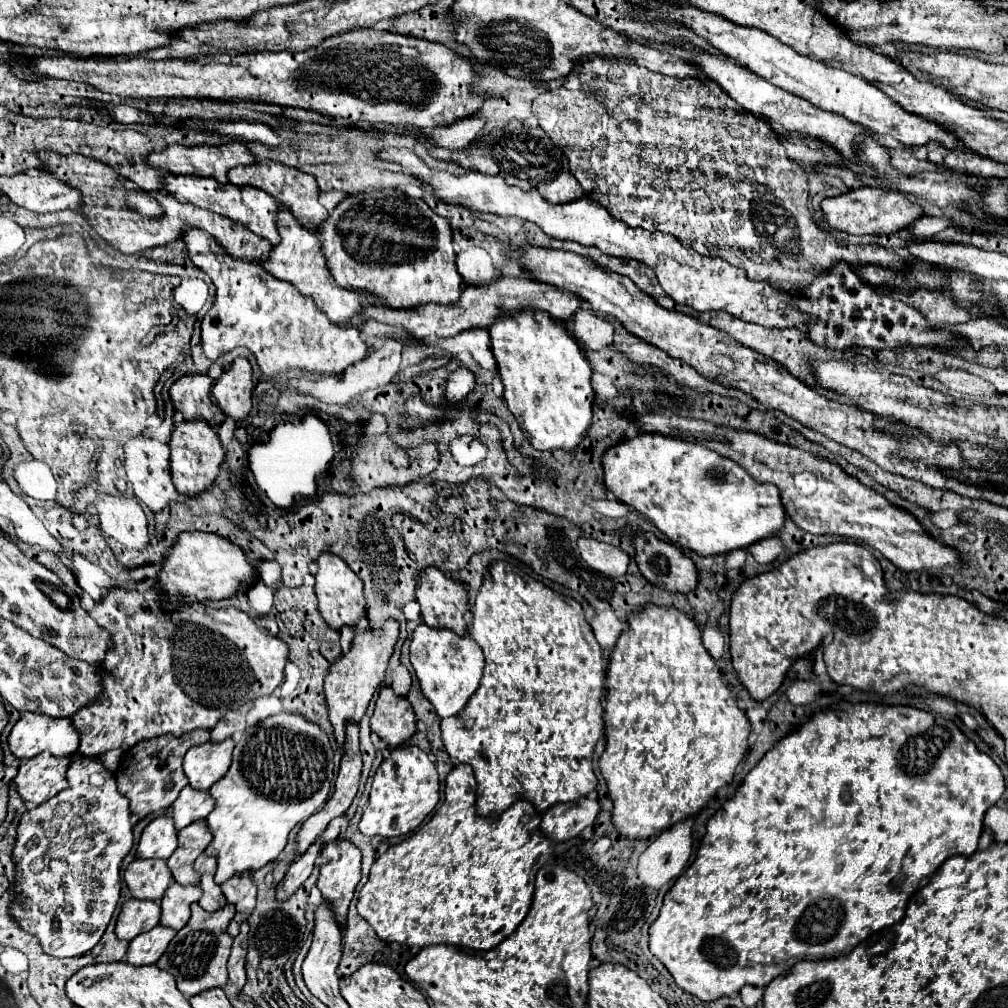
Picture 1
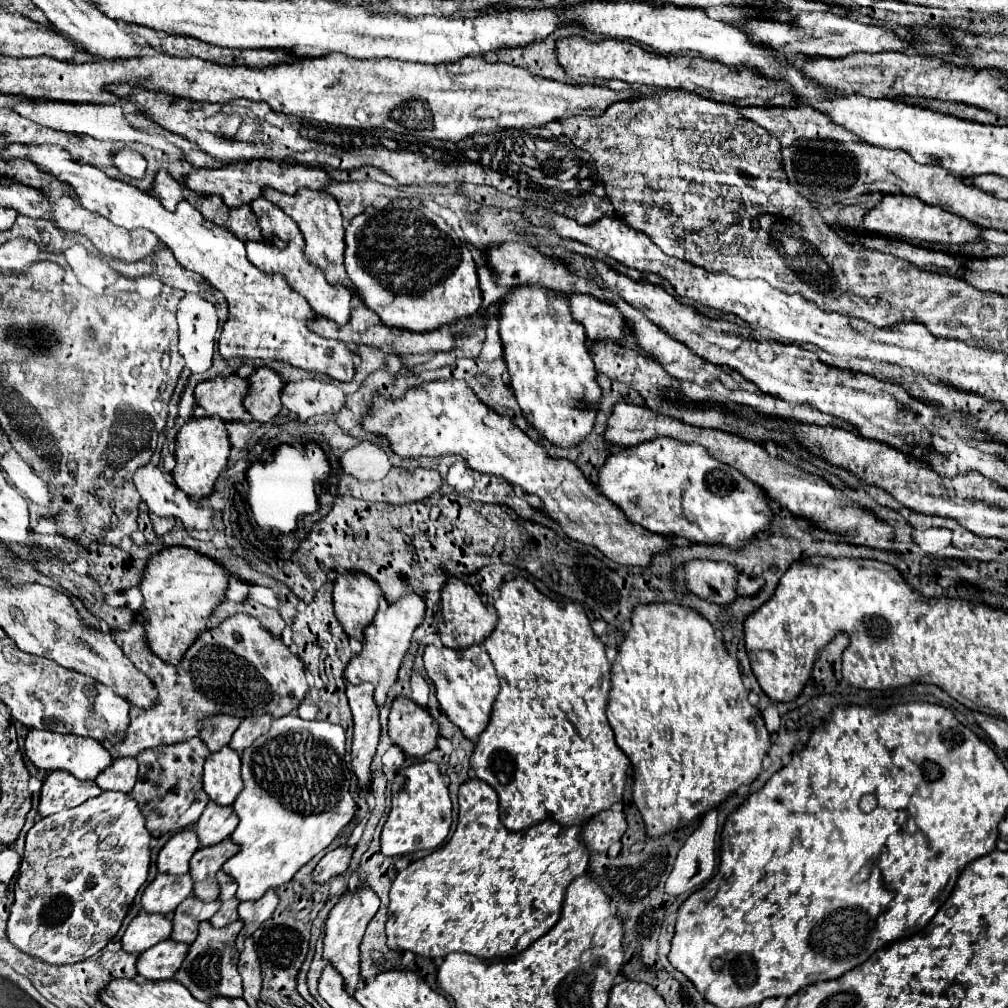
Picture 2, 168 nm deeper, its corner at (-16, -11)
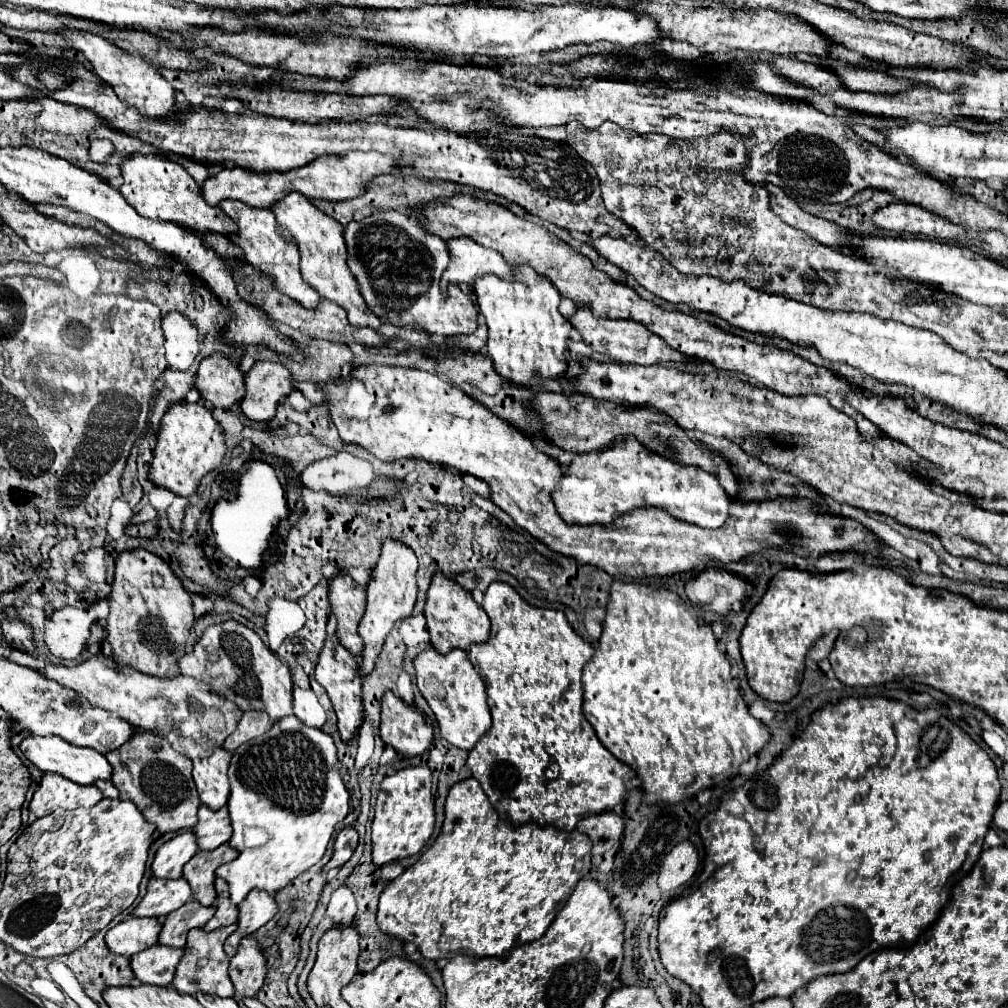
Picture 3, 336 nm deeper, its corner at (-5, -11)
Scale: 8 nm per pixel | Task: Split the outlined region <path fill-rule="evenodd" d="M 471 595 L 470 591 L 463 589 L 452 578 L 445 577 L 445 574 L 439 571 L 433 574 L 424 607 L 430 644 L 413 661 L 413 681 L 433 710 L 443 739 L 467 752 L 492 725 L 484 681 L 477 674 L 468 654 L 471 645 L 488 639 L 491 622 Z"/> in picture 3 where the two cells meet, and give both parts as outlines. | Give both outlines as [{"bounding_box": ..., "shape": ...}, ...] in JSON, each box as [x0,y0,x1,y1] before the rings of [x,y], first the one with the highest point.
[{"bounding_box":[424,571,491,654],"shape":[[[436,571],[427,591],[424,617],[430,635],[430,646],[446,654],[454,649],[468,651],[471,645],[485,642],[490,634],[491,622],[482,606],[475,603],[470,591],[466,591],[452,578]]]},{"bounding_box":[413,645,492,752],"shape":[[[428,645],[415,657],[413,666],[415,669],[413,681],[433,710],[443,739],[454,747],[469,752],[491,728],[492,716],[487,703],[484,681],[469,660],[468,651],[454,649],[441,654]]]}]

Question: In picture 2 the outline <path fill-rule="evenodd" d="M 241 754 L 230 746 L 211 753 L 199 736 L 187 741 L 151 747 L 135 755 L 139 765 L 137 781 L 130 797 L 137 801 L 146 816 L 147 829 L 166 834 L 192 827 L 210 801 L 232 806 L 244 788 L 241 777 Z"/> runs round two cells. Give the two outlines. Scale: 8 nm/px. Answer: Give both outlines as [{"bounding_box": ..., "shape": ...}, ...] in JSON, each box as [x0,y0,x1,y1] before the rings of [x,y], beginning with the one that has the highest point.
[{"bounding_box":[130,736,211,834],"shape":[[[199,736],[187,741],[151,747],[135,755],[139,765],[137,781],[130,797],[137,801],[146,816],[147,829],[166,834],[192,827],[211,800],[203,789],[203,766],[211,755]]]},{"bounding_box":[203,746,244,806],"shape":[[[224,746],[204,762],[203,789],[214,803],[232,806],[244,788],[240,757],[230,746]]]}]

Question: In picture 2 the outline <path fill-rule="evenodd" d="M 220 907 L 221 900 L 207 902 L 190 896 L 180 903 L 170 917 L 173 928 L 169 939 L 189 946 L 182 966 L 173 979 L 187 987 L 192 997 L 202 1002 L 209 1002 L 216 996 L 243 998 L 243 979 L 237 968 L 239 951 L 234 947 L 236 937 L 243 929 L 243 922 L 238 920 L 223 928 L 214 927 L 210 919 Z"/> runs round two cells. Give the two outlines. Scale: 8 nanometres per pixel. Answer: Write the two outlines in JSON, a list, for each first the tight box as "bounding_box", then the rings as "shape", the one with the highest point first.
[{"bounding_box":[169,896,221,946],"shape":[[[195,896],[186,898],[170,917],[173,928],[169,939],[189,946],[198,937],[200,923],[210,920],[220,907],[221,900],[207,902]]]},{"bounding_box":[173,920,243,1002],"shape":[[[210,920],[200,923],[198,937],[189,945],[182,966],[173,979],[180,982],[183,987],[187,987],[192,997],[198,1001],[209,1002],[209,999],[216,996],[243,998],[243,979],[237,968],[239,951],[234,947],[241,929],[243,929],[241,920],[223,928],[214,927]]]}]

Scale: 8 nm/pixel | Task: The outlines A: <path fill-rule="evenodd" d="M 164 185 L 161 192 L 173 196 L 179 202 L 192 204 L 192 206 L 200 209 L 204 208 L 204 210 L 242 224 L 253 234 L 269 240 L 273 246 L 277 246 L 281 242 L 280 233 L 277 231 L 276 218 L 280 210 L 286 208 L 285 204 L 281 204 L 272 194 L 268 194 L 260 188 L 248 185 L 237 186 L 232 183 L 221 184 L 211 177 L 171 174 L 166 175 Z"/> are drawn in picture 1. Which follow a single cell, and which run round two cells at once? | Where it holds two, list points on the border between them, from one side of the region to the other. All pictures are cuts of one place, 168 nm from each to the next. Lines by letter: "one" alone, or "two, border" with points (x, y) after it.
A: one

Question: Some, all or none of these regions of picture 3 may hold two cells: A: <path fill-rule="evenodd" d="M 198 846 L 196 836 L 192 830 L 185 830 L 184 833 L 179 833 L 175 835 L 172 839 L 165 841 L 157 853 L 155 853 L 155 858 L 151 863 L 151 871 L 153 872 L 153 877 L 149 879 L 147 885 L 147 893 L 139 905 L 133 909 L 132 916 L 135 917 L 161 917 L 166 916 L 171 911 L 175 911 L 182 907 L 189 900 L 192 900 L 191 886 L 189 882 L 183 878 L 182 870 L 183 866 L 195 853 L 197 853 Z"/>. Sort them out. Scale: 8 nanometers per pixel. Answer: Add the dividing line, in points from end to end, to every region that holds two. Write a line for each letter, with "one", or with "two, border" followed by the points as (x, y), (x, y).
A: two, border (153, 876), (161, 878), (181, 877)

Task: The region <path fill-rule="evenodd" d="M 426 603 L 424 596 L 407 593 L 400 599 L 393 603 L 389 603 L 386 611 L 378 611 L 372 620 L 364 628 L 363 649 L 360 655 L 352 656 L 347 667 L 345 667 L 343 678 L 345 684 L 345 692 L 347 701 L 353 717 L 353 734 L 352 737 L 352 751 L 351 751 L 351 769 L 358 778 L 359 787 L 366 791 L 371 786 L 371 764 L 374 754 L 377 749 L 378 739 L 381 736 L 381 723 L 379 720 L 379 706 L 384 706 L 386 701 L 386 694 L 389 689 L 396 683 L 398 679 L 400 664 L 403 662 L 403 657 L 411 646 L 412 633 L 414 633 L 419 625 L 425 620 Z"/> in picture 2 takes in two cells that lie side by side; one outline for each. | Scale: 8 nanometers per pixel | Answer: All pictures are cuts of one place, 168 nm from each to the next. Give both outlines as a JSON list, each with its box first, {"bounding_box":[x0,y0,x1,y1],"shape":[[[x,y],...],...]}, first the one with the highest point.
[{"bounding_box":[343,593,426,706],"shape":[[[407,593],[400,599],[393,603],[389,603],[388,609],[386,611],[378,611],[372,620],[372,623],[368,624],[364,628],[364,640],[363,649],[360,655],[352,656],[347,667],[345,667],[343,678],[344,680],[350,682],[351,685],[372,684],[374,689],[374,701],[377,706],[384,706],[386,701],[386,694],[389,689],[396,683],[398,679],[400,664],[403,662],[403,657],[407,655],[407,652],[411,646],[412,633],[414,633],[419,625],[425,620],[426,603],[424,596],[417,594]]]},{"bounding_box":[344,680,381,791],"shape":[[[344,680],[347,701],[353,717],[351,769],[358,778],[359,787],[366,791],[371,786],[371,764],[377,749],[378,739],[381,736],[381,723],[379,720],[379,706],[374,701],[374,689],[372,684],[351,685]]]}]

